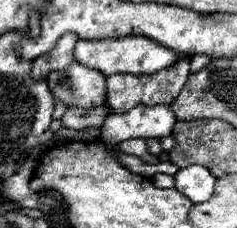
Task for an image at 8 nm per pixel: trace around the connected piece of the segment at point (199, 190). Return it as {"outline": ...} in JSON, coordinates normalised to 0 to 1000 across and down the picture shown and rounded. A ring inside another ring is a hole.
{"outline":[[[789,728],[738,763],[738,825],[772,842],[814,895],[873,886],[899,851],[916,781],[857,728]]]}

